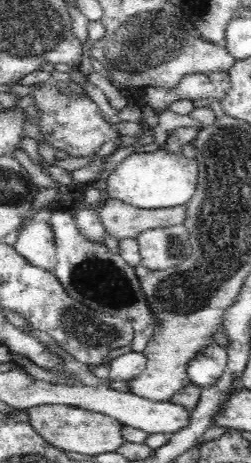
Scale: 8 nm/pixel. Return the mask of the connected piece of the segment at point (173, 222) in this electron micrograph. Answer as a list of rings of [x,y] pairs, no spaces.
[[[104,198],[96,209],[106,233],[119,241],[136,238],[143,231],[181,225],[185,204],[163,210],[143,210]]]

